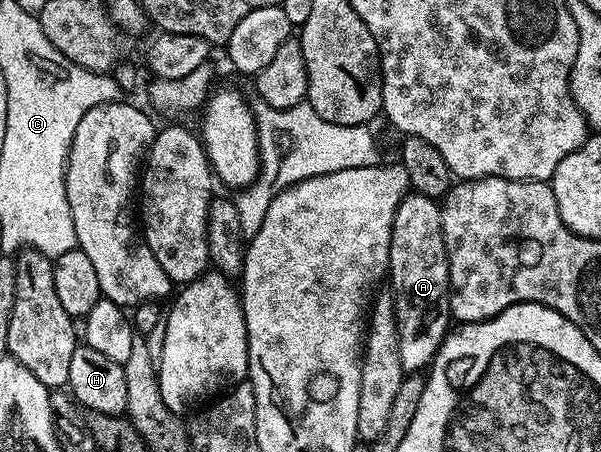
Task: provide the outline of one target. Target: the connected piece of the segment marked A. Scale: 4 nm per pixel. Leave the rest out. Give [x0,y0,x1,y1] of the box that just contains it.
[387,192,450,375]

